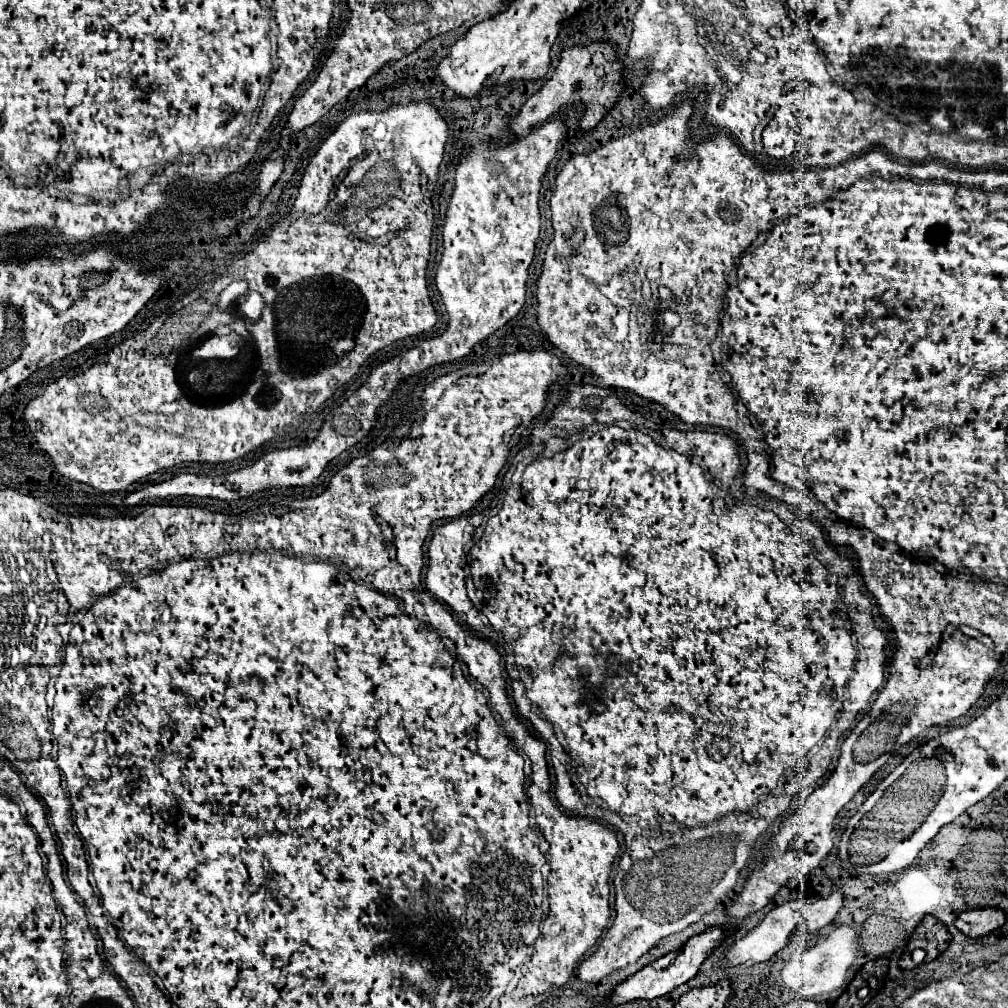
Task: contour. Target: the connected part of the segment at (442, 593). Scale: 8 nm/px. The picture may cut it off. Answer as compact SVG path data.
M485 510L473 515L462 515L462 517L456 517L452 521L446 521L444 525L436 527L436 531L430 539L430 547L428 547L428 571L426 571L426 579L424 579L426 581L426 591L432 597L436 597L438 601L442 601L444 605L448 605L464 623L470 625L470 629L478 627L478 621L482 623L482 619L480 619L476 607L472 605L472 601L466 595L466 587L464 587L466 553L464 553L464 547L476 535L478 518L485 517L486 514Z

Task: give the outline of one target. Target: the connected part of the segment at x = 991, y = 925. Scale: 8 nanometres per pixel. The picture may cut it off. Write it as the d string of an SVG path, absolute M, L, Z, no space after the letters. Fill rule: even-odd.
M984 907L984 909L970 909L970 911L960 913L960 917L956 919L956 927L964 935L976 939L976 937L988 935L990 931L1002 927L1004 921L1006 921L1006 915L1002 909Z

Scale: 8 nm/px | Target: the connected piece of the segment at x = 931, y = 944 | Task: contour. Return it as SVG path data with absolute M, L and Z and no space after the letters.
M926 915L918 923L918 927L914 929L914 933L912 933L912 937L906 945L906 951L900 959L900 967L904 967L904 969L914 969L916 967L912 957L910 957L910 953L916 947L926 949L926 959L924 961L928 963L928 961L934 961L938 955L942 955L946 951L946 947L950 945L950 941L952 941L952 935L950 935L948 927L944 923L940 923L936 917Z

